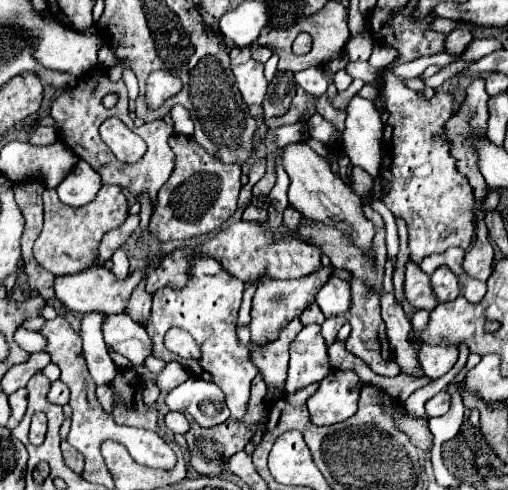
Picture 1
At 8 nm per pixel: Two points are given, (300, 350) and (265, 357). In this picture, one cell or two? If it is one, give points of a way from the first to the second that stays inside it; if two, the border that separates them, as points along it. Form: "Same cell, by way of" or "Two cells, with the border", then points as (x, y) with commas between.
Two cells, with the border (286, 393), (286, 377), (288, 377), (290, 360), (289, 346), (304, 327)

